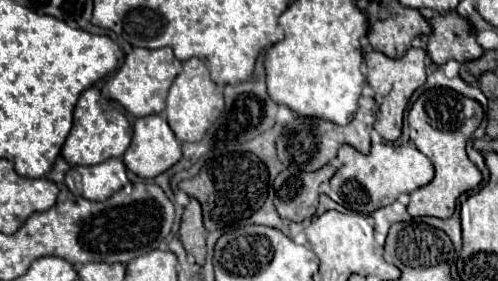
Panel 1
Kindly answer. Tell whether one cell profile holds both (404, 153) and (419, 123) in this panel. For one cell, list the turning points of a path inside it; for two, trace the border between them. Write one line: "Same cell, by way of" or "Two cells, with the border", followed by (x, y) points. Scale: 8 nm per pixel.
Two cells, with the border (408, 115), (410, 141), (432, 161), (435, 169), (435, 177), (428, 185), (424, 185), (424, 187), (420, 187), (410, 193)

